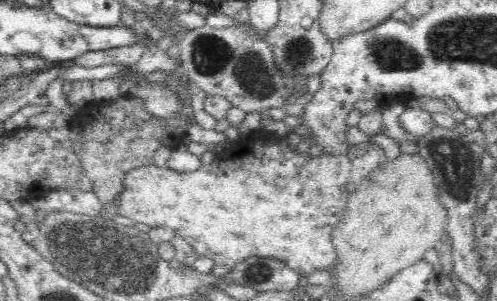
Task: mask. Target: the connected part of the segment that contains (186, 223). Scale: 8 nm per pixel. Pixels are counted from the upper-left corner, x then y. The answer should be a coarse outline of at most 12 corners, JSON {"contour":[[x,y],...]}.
{"contour":[[257,130],[192,173],[124,175],[120,216],[214,277],[337,269],[330,233],[388,158]]}

